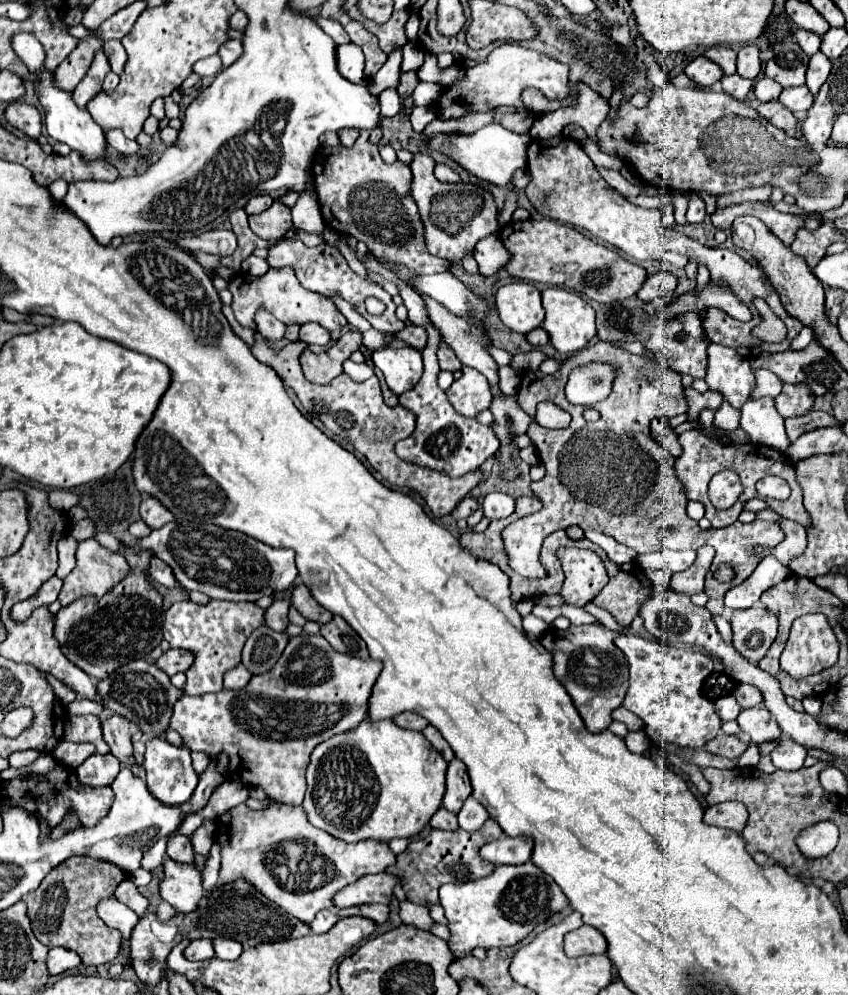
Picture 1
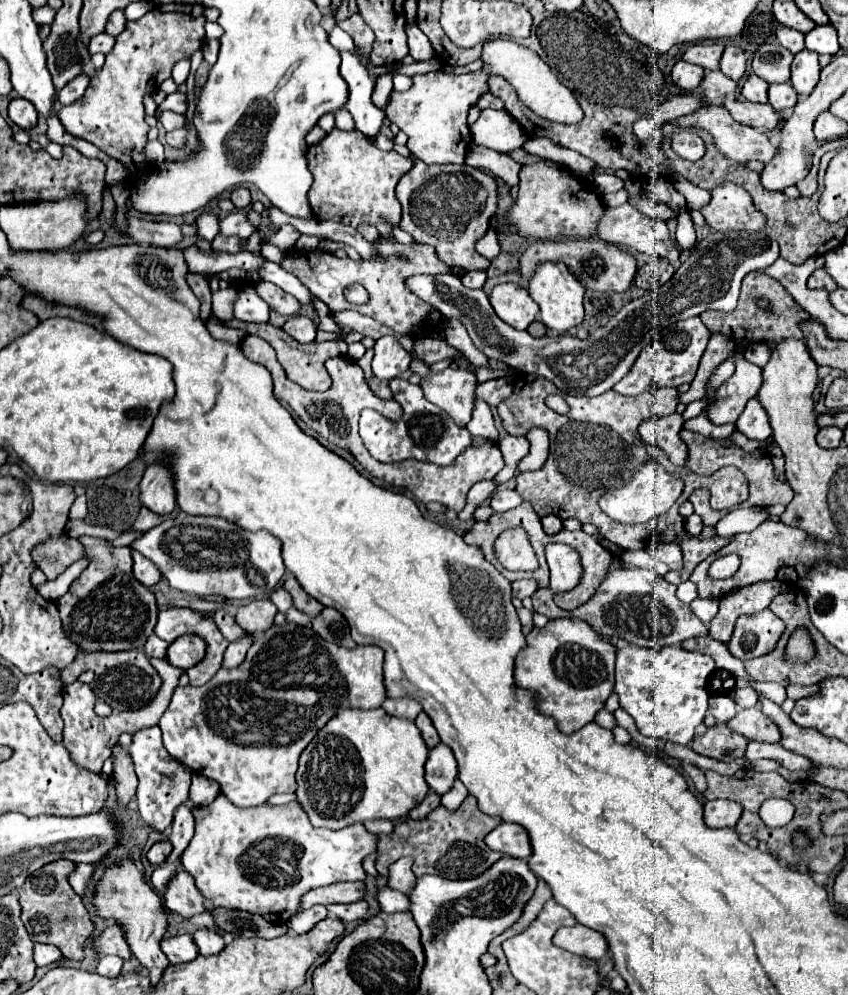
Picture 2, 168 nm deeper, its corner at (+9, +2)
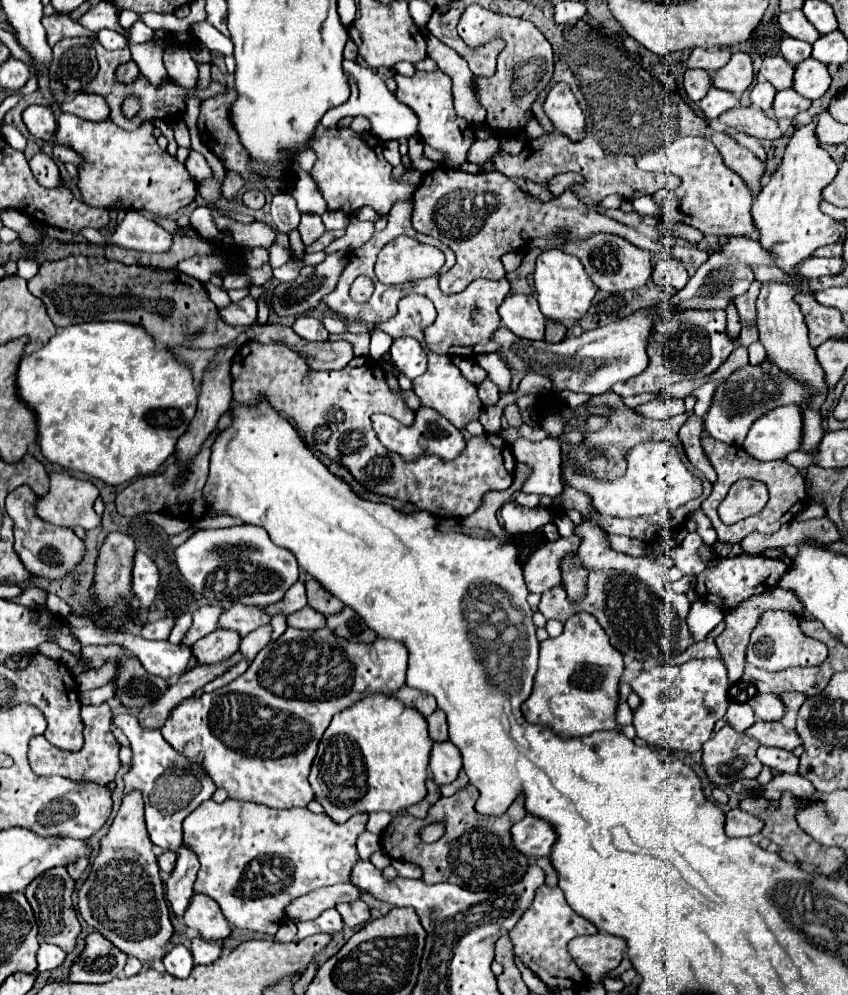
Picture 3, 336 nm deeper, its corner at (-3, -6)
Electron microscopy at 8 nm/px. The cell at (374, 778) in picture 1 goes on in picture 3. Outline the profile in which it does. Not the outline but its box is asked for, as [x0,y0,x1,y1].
[308,695,462,825]

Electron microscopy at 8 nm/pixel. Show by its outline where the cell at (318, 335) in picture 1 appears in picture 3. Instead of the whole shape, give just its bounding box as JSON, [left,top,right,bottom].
[292,317,328,341]

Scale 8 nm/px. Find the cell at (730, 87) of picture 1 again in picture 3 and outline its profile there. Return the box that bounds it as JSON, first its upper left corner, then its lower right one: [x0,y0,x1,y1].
[698,87,738,119]

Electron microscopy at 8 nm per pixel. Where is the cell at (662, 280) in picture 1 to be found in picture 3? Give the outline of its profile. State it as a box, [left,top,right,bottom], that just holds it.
[652,259,688,291]

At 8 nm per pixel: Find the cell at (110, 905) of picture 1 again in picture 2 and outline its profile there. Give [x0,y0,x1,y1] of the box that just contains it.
[68,863,92,895]

